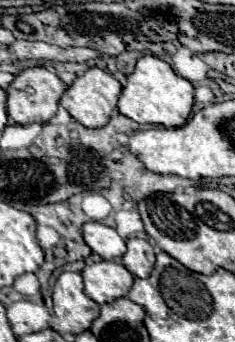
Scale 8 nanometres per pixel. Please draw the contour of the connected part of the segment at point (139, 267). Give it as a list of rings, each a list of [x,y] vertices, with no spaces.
[[[128,238],[126,246],[128,246],[128,252],[120,258],[120,264],[130,274],[138,278],[148,278],[156,262],[154,248],[146,240],[140,240],[140,238]]]

